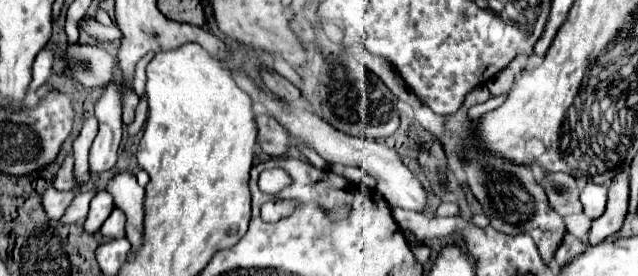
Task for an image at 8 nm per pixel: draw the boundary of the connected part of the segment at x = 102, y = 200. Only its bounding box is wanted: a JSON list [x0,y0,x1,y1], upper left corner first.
[83,190,115,234]

